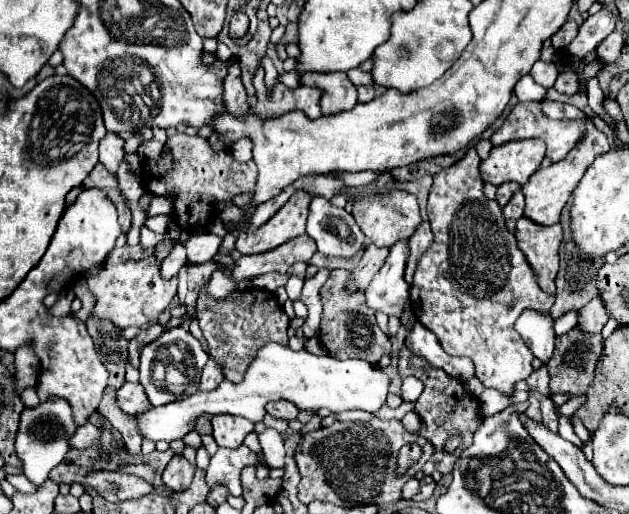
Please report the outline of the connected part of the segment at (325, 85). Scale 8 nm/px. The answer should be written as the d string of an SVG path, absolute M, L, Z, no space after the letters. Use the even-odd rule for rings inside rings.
M305 73L301 83L317 87L321 91L321 101L319 101L321 115L335 115L335 113L341 113L341 111L349 111L357 105L357 89L347 79L347 73Z

